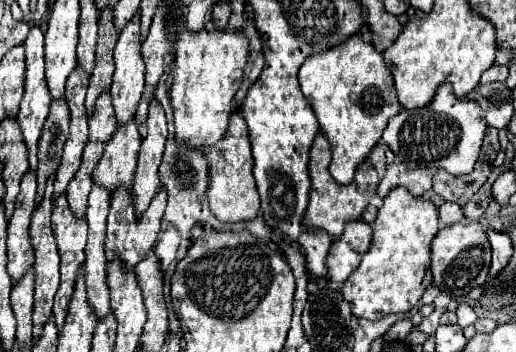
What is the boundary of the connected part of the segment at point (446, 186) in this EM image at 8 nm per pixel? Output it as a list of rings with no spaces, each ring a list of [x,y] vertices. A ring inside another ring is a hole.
[[[488,128],[486,136],[484,136],[484,144],[482,144],[482,156],[476,162],[476,168],[472,174],[466,176],[452,176],[444,170],[436,170],[434,174],[434,192],[440,194],[444,200],[456,202],[460,206],[464,206],[472,194],[486,182],[488,172],[494,164],[494,158],[500,150],[500,142],[498,142],[498,130],[496,128]]]

